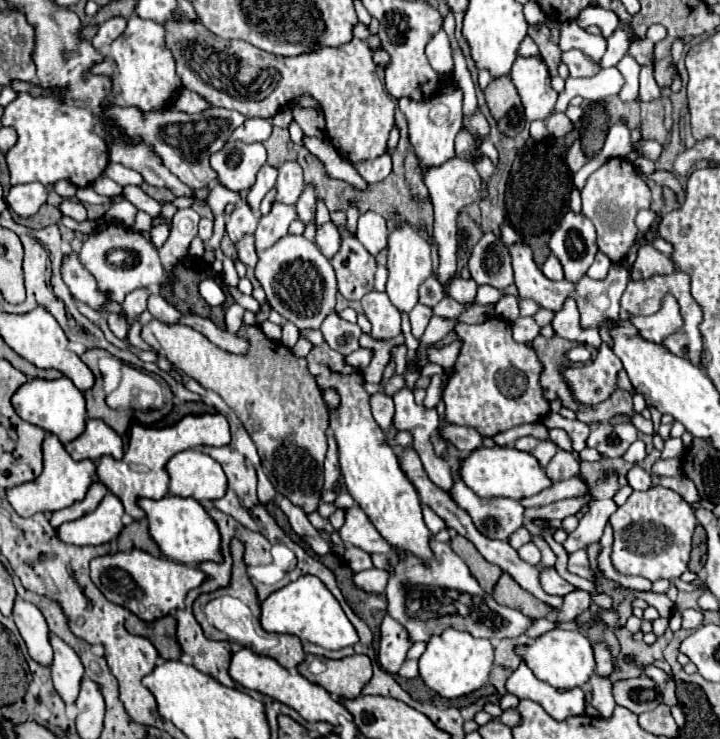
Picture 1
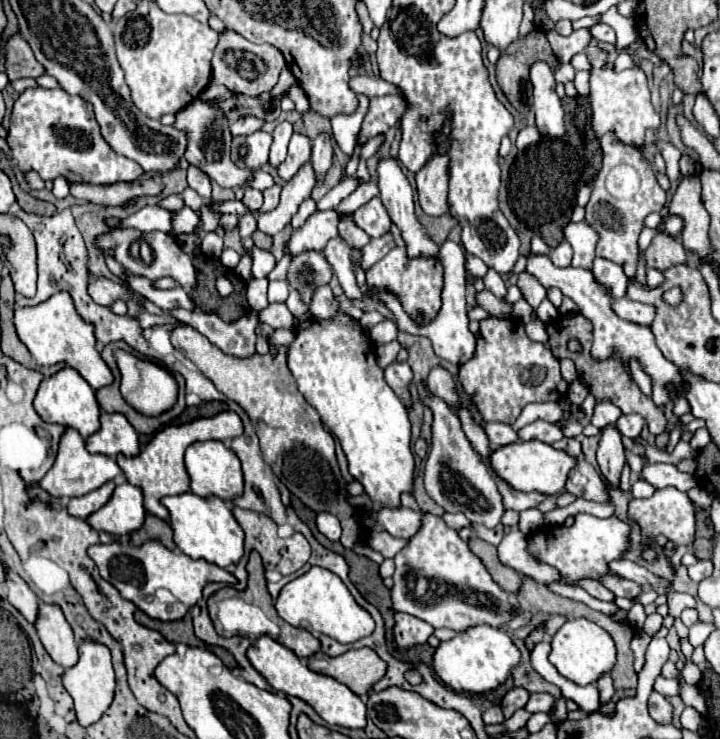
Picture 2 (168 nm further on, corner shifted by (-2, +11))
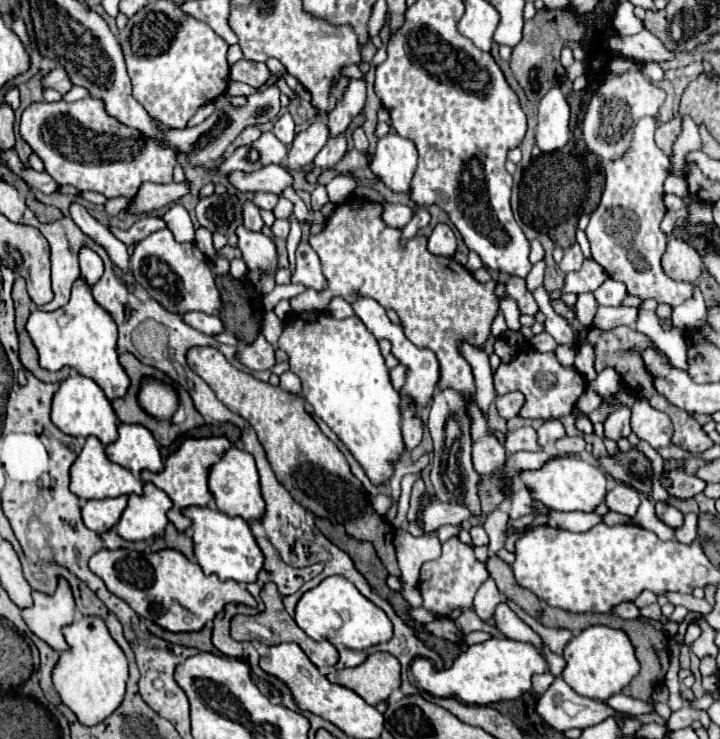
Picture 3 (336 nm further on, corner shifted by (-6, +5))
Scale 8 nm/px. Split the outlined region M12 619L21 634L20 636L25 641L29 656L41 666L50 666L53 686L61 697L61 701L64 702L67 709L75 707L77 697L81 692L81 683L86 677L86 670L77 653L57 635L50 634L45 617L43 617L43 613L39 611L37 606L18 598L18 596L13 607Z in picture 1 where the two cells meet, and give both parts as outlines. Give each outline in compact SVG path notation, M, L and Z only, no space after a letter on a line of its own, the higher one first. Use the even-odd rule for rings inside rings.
M17 596L12 619L25 641L29 656L41 666L50 666L54 658L50 630L39 608Z
M50 634L54 658L50 665L53 686L67 709L75 707L86 670L79 656L57 635Z

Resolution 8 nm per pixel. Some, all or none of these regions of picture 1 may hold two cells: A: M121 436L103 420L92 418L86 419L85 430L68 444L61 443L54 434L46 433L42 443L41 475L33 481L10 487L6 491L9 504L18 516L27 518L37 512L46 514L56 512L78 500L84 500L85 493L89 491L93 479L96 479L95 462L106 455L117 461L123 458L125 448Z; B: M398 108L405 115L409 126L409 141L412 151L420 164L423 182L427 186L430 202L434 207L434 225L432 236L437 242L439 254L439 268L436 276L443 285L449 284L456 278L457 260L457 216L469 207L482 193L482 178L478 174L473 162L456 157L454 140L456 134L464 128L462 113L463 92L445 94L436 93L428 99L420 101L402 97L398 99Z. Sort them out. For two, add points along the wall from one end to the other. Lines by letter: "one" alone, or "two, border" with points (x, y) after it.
A: two, border (64, 444), (64, 449), (74, 459), (86, 458), (94, 462)
B: two, border (455, 157), (447, 159), (436, 166), (421, 169)

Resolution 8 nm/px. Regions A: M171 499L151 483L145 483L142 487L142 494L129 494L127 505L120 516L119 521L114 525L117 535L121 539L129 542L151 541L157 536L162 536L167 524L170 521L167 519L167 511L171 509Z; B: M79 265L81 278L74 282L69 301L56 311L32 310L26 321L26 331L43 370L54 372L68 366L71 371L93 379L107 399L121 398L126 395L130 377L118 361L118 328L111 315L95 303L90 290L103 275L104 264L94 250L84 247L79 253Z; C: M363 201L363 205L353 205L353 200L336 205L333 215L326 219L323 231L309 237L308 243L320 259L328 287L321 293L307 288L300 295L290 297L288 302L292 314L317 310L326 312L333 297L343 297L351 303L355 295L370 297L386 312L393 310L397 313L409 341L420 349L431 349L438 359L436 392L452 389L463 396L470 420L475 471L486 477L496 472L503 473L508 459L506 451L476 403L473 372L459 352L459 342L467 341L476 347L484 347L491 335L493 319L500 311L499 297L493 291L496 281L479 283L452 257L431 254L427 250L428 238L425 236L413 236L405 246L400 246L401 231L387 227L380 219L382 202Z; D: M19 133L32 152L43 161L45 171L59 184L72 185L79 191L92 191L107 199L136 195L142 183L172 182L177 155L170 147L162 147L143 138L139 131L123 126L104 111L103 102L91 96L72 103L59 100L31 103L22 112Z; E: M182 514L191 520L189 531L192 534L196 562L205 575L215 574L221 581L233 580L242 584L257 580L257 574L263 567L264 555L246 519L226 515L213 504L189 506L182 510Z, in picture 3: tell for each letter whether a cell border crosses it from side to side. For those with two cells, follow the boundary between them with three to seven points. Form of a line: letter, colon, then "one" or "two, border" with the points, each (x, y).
A: one
B: one
C: one
D: one
E: one

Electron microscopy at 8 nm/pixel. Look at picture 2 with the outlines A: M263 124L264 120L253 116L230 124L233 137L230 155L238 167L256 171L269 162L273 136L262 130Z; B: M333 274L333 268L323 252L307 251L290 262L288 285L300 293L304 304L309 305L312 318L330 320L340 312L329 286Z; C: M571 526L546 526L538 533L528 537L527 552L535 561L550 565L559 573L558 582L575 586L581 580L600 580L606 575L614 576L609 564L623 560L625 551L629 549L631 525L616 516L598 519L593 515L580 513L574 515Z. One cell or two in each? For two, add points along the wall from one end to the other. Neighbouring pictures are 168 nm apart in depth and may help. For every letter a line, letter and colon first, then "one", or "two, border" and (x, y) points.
A: two, border (261, 130), (247, 134), (233, 137)
B: two, border (328, 284), (321, 284), (312, 293), (309, 305)
C: one

